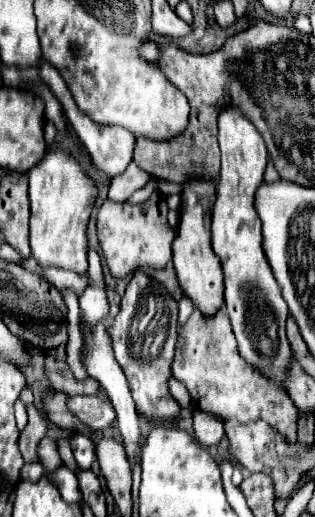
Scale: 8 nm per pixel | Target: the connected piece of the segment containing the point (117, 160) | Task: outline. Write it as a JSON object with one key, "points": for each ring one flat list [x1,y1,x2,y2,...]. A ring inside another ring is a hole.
{"points":[[42,60,40,66,38,66,38,70,40,70,42,80,52,88,54,96,60,100,60,104,62,104,62,108,64,108,64,112,66,112,68,122,72,124,72,128,74,128,76,136,80,138,80,142,82,142,82,144,86,146,86,150,90,152,94,164,96,164,102,172,106,172,106,174,110,174,110,176,122,174,122,172,126,170,126,166,130,164,130,160,132,160,132,150,134,150,134,142,136,142,136,138,132,136,132,132,128,132,128,130,124,130,124,128,118,128,118,126,100,126,100,124,92,122,90,118,86,118,86,116,76,108,76,102,72,100,72,94,68,92,66,82,62,80,60,72,58,72,54,66,50,66,48,62]]}

